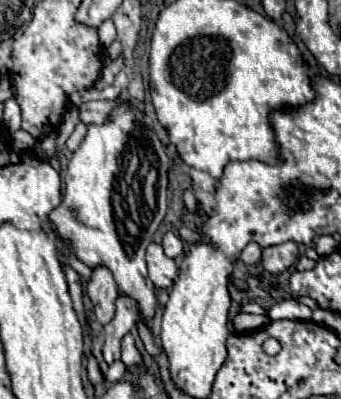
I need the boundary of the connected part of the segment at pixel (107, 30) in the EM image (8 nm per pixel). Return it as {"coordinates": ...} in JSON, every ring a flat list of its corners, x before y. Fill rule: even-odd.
{"coordinates":[[105,20,97,32,99,32,99,44,103,46,103,50,107,50,111,46,111,42,117,38,117,32,115,32,115,26,111,20]]}

